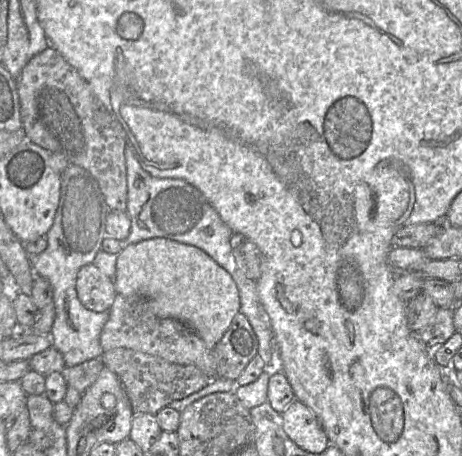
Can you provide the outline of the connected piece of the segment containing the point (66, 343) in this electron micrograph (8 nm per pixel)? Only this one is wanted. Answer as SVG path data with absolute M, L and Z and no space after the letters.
M68 164L60 174L60 198L54 221L46 234L47 248L38 255L29 255L34 275L47 279L53 289L55 319L50 336L52 345L62 354L65 367L101 358L102 329L109 318L109 310L94 312L85 308L76 292L76 279L81 267L91 264L106 234L106 217L110 212L98 182L85 169Z

